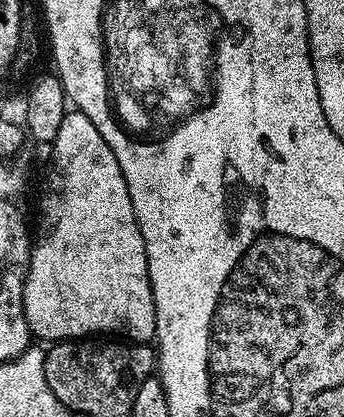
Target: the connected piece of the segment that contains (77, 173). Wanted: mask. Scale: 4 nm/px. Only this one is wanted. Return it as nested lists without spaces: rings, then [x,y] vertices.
[[[69,110],[62,118],[62,127],[58,129],[58,138],[50,145],[52,151],[52,173],[48,176],[48,193],[44,196],[40,208],[44,213],[40,216],[40,229],[35,229],[35,240],[32,245],[28,273],[24,279],[24,313],[28,329],[32,331],[37,341],[59,342],[61,340],[78,340],[81,338],[96,338],[107,334],[112,338],[123,338],[128,342],[146,344],[156,339],[156,307],[154,294],[148,277],[148,259],[146,258],[146,242],[140,233],[138,218],[134,218],[134,206],[130,202],[130,194],[126,190],[126,178],[122,178],[122,166],[118,166],[118,158],[114,158],[114,150],[106,146],[106,138],[98,134],[94,122],[86,118],[86,114]]]

